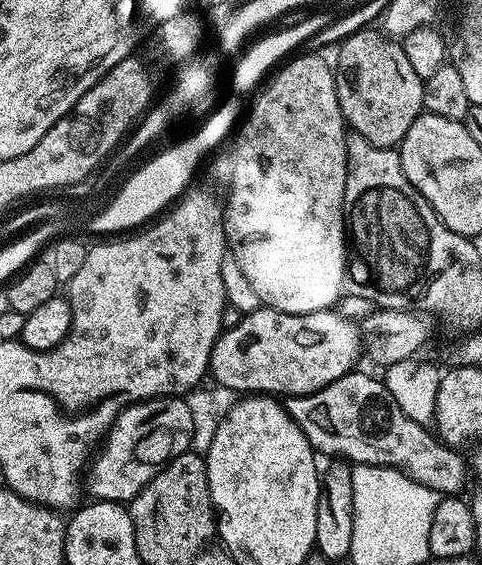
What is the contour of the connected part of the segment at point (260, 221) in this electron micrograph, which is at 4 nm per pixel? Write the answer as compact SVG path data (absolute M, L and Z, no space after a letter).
M301 54L291 57L253 95L253 98L255 98L254 103L250 106L250 115L243 120L242 127L238 130L238 135L236 135L237 130L233 135L233 138L235 138L234 147L230 150L230 170L228 166L228 193L222 216L224 228L226 229L226 244L229 257L234 258L236 264L240 266L240 272L244 274L248 284L256 292L259 303L263 307L279 310L285 314L311 314L312 312L331 309L335 305L333 302L337 300L338 293L341 295L344 290L346 255L348 253L348 231L346 229L346 212L344 210L346 171L348 169L348 137L346 138L348 127L345 118L342 117L342 109L338 103L338 75L331 59L329 62L324 55Z

